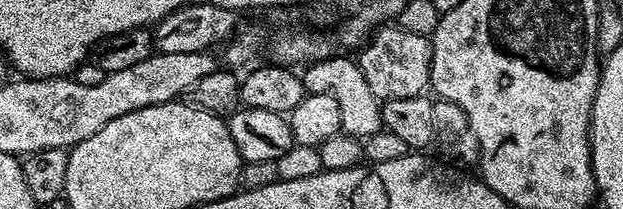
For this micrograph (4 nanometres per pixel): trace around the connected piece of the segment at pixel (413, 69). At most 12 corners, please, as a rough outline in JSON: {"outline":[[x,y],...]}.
{"outline":[[396,24],[375,29],[356,61],[391,102],[430,86],[432,42]]}

